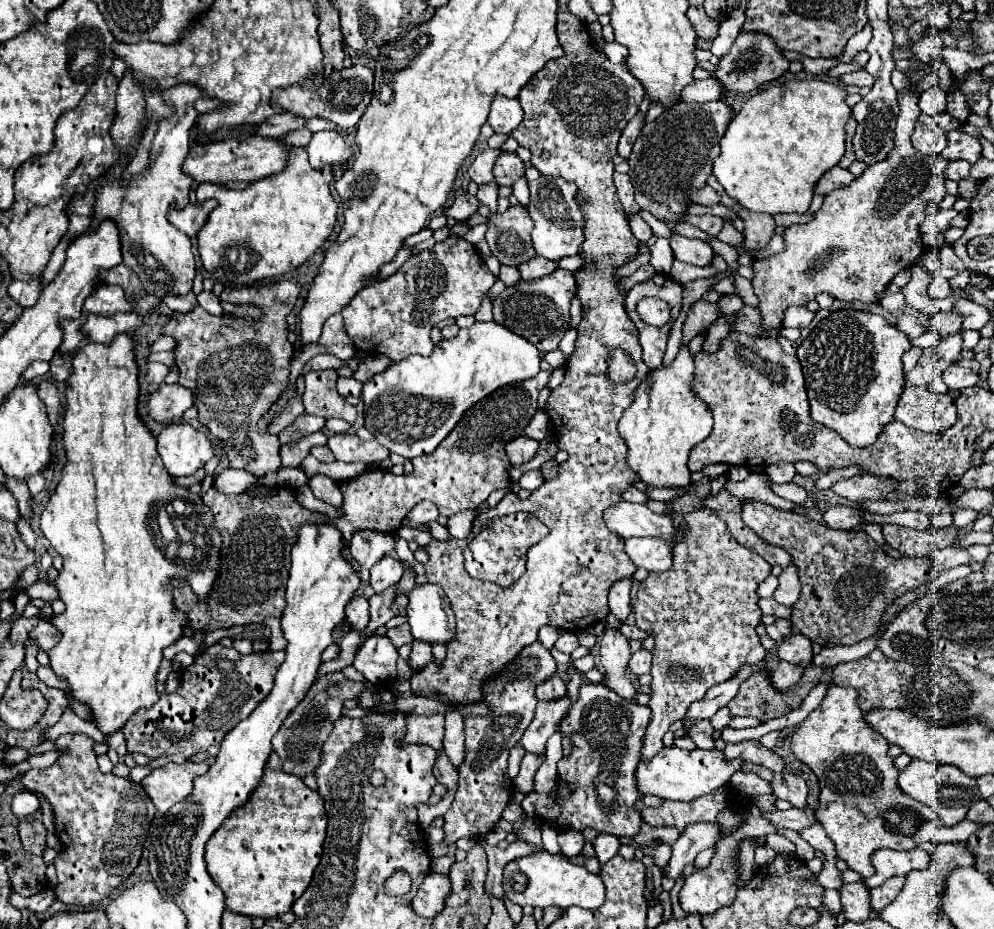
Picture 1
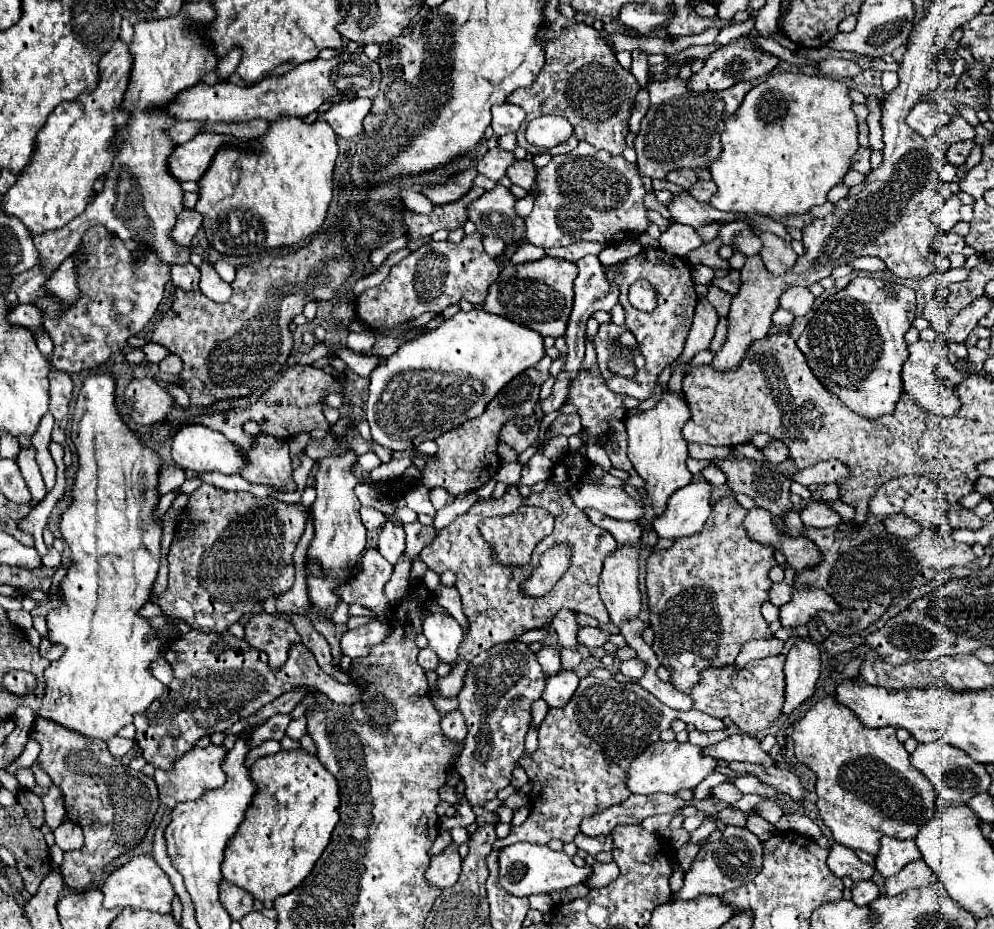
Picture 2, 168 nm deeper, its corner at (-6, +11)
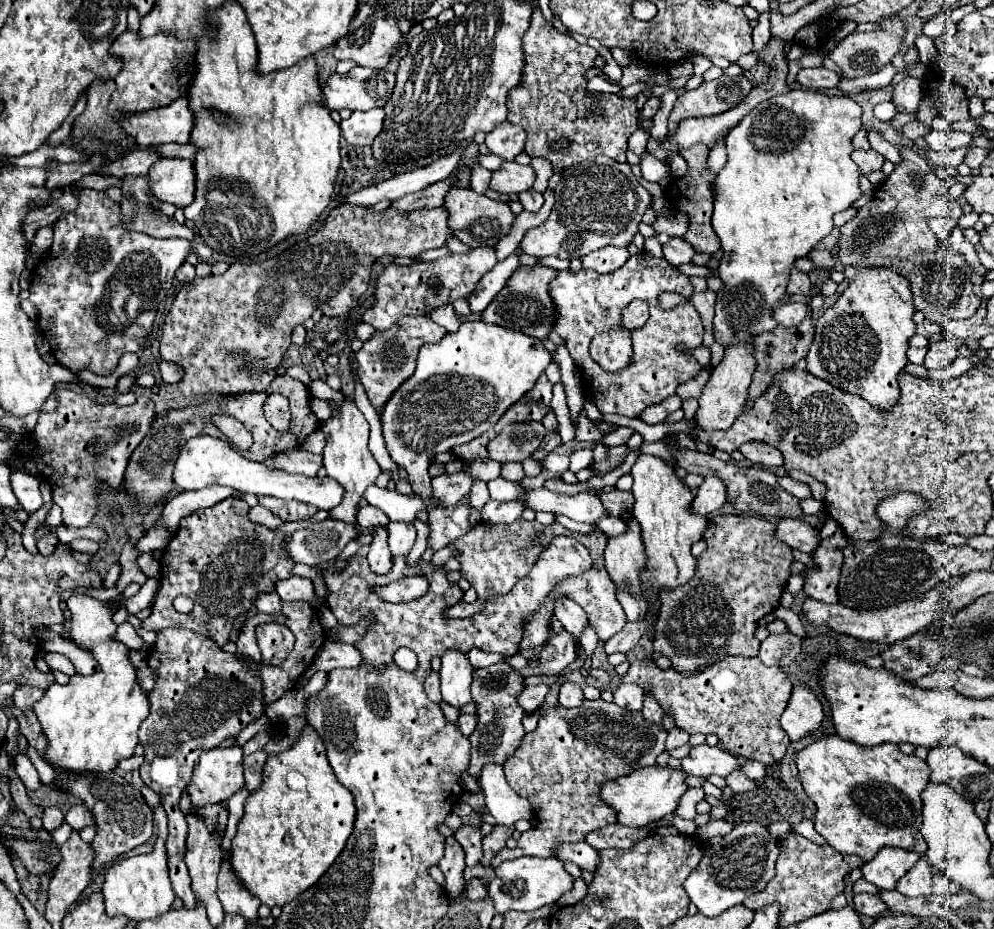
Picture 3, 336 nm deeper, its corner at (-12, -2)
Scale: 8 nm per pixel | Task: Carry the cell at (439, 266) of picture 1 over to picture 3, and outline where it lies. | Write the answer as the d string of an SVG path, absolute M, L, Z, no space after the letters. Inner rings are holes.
M476 247L468 253L450 253L436 261L414 265L388 265L376 279L374 303L362 313L362 321L374 329L388 329L402 315L426 315L430 309L450 303L458 297L468 297L476 283L496 265L492 247Z

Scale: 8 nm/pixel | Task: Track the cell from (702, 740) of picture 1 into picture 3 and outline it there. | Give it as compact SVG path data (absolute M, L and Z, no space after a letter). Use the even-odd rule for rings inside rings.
M618 589L616 599L622 605L628 621L634 621L634 619L640 619L640 617L646 615L646 601L636 597L636 595L632 595L628 589Z

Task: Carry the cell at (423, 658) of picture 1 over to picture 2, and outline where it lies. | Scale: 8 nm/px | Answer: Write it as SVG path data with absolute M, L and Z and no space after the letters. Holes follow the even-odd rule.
M422 648L420 654L418 654L418 664L420 664L424 670L436 670L436 666L438 666L438 656L436 656L430 648Z

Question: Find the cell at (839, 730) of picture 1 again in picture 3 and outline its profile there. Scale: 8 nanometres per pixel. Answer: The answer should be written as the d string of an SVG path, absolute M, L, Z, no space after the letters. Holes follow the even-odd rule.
M830 735L804 747L798 753L796 765L804 793L816 805L814 829L838 853L854 853L864 861L870 861L888 845L920 855L926 853L926 841L920 835L920 791L930 781L926 761L902 753L892 743L868 749Z

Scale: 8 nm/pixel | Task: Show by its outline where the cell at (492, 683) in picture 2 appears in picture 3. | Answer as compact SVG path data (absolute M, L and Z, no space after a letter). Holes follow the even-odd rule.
M494 663L486 669L474 669L474 679L470 685L472 701L478 705L478 725L474 733L468 737L472 743L472 759L470 759L470 775L474 779L480 777L484 763L504 763L512 751L520 745L520 739L526 735L522 727L524 711L518 705L518 695L524 689L522 677L506 663Z

